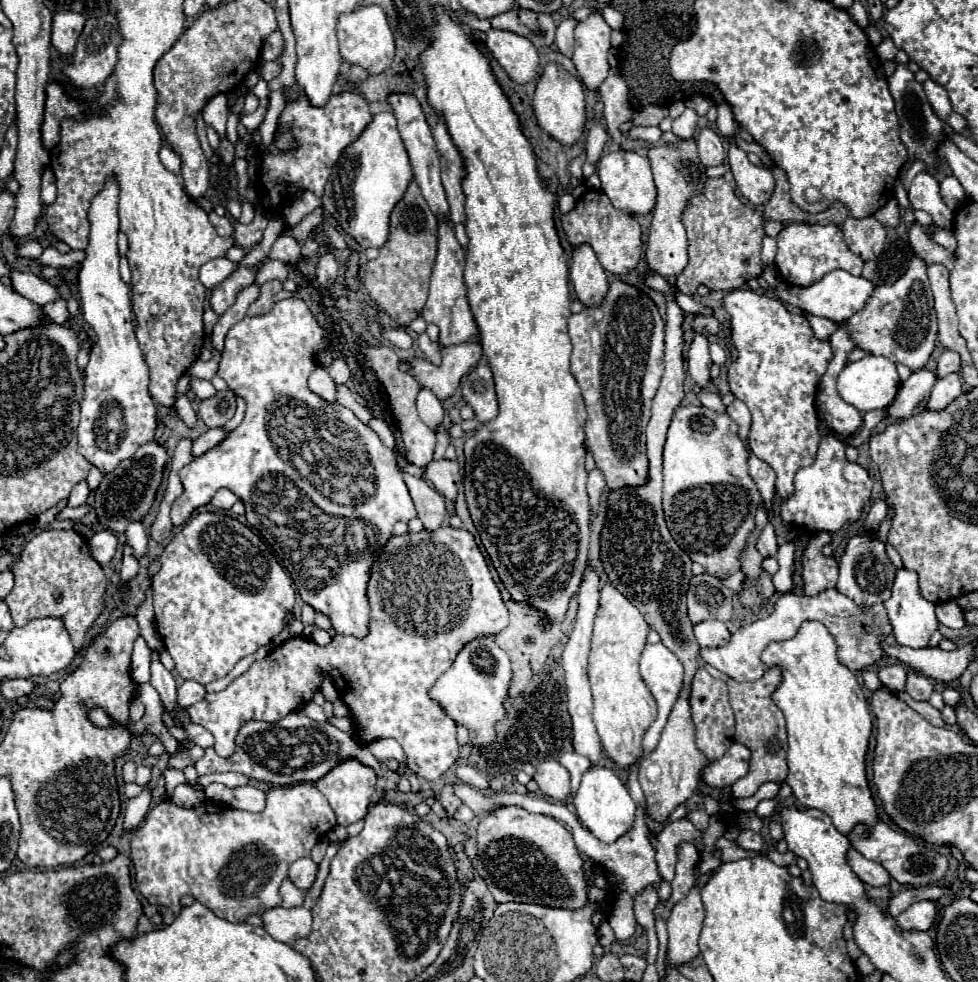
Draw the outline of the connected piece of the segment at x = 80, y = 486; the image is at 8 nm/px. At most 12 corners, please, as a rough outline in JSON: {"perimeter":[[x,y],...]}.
{"perimeter":[[82,480],[72,488],[68,506],[80,506],[88,500],[90,488]]}

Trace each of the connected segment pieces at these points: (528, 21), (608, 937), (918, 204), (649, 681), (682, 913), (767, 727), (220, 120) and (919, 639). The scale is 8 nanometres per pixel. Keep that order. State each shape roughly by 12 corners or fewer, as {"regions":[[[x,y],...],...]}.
{"regions":[[[522,10],[486,20],[466,14],[470,30],[510,30],[532,40],[550,46],[556,24],[550,14]],[[608,922],[598,928],[598,940],[606,948],[614,938],[614,930]],[[928,172],[912,180],[908,200],[936,226],[953,228],[955,212],[944,204],[940,184]],[[662,642],[646,644],[640,674],[658,702],[642,742],[656,748],[684,670]],[[702,874],[668,918],[666,964],[698,956],[704,922]],[[780,668],[756,682],[728,680],[736,742],[752,750],[732,787],[748,798],[784,782],[786,720],[772,702]],[[224,94],[210,98],[204,122],[226,138],[228,102]],[[896,572],[884,602],[898,644],[926,648],[936,606],[920,596],[916,572]]]}

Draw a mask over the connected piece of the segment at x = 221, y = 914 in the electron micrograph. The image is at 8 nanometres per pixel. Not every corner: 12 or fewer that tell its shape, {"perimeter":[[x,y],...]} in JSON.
{"perimeter":[[312,782],[264,812],[154,806],[132,834],[140,894],[246,922],[336,826]]}

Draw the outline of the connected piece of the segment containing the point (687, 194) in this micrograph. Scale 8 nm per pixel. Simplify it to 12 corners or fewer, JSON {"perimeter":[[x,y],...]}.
{"perimeter":[[694,140],[658,146],[646,262],[674,286],[688,264],[682,214],[704,190]]}

